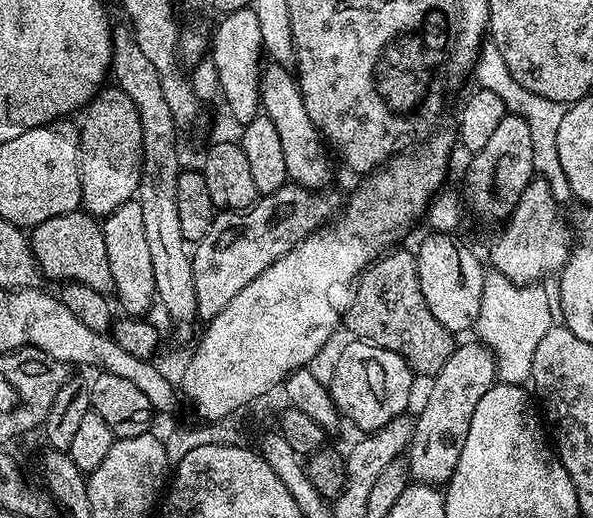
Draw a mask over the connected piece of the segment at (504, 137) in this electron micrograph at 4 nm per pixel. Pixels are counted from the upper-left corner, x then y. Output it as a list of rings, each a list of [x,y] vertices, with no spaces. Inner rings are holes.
[[[508,113],[493,131],[493,136],[481,151],[470,158],[471,166],[467,169],[467,178],[463,181],[462,196],[465,205],[479,217],[487,221],[506,222],[521,199],[527,184],[536,176],[533,167],[533,139],[529,135],[529,123],[515,113]]]

